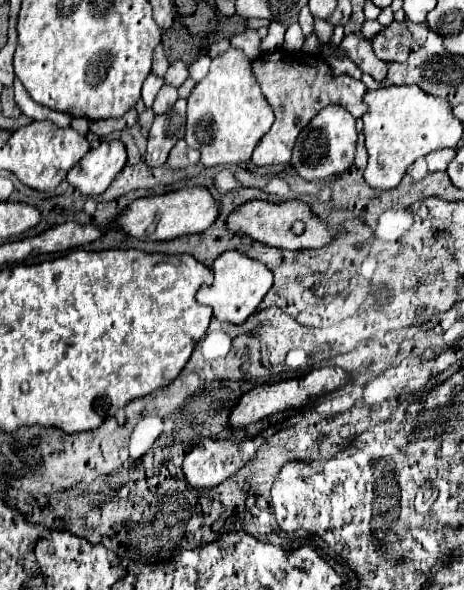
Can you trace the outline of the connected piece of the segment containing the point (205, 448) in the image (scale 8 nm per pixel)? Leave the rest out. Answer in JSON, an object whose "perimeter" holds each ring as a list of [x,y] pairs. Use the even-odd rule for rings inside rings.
{"perimeter":[[[203,438],[199,444],[195,444],[185,460],[183,460],[183,474],[185,480],[193,488],[213,488],[227,480],[231,474],[235,474],[239,468],[245,466],[245,460],[241,458],[241,444],[237,440],[217,440],[217,438]]]}

